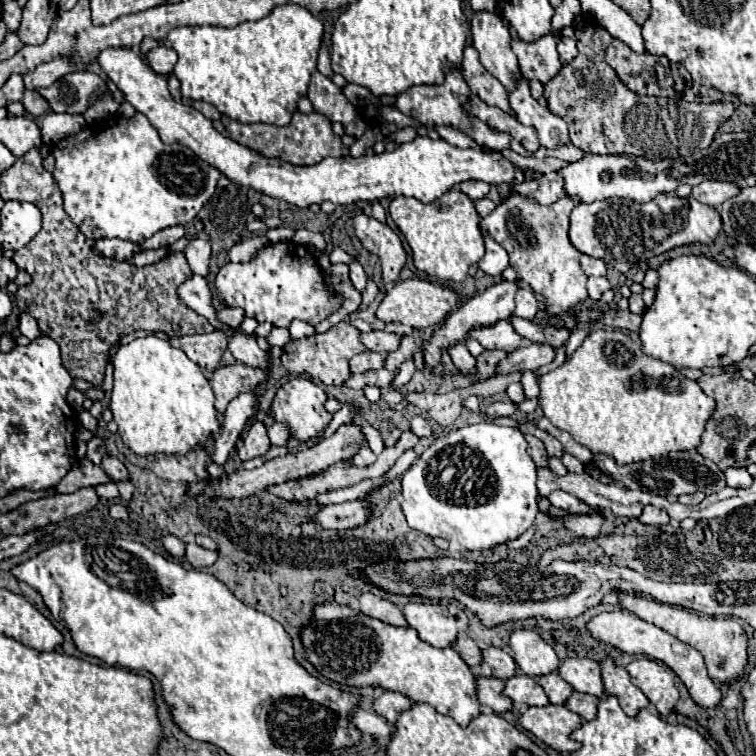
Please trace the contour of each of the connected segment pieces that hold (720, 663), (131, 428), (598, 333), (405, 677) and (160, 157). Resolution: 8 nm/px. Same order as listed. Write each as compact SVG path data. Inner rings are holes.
M629 592L617 594L617 596L619 596L619 602L621 602L621 608L635 612L639 618L663 628L671 636L675 636L681 642L699 650L703 660L705 660L705 666L709 670L709 676L713 680L729 682L731 678L743 676L743 670L745 670L745 664L747 664L747 634L737 620L733 620L733 618L711 618L711 616L695 614L695 612L689 612L681 606L661 604L661 602L655 602L655 600L639 598L639 596L629 594Z
M147 336L119 346L113 358L113 368L113 420L119 424L119 436L125 446L135 454L151 456L157 452L187 452L219 430L219 412L213 406L215 398L207 378L185 352L173 348L167 340Z
M595 330L585 342L555 370L537 376L541 394L539 408L553 426L569 432L591 452L603 452L625 466L637 460L665 456L675 450L689 450L701 442L701 428L713 412L709 398L697 382L681 376L671 364L643 352L641 342L631 340L621 330Z
M321 602L315 604L311 622L301 628L301 642L307 660L331 682L401 692L411 702L425 702L461 726L467 726L481 712L475 694L475 676L461 656L453 648L435 648L423 642L409 626L391 626L349 606Z
M137 112L133 118L111 116L101 124L89 124L73 136L63 138L51 152L55 156L53 178L63 196L65 212L79 226L79 230L91 238L121 238L131 242L143 242L155 232L191 222L201 206L215 192L221 172L207 162L199 160L187 146L175 142L165 144L157 130L149 124L147 116Z

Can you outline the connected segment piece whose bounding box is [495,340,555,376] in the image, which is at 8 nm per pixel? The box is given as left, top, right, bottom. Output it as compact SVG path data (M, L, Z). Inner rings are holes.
M525 340L525 346L519 346L495 366L495 376L505 376L511 372L527 372L527 370L537 372L541 366L549 364L553 356L555 356L555 348Z

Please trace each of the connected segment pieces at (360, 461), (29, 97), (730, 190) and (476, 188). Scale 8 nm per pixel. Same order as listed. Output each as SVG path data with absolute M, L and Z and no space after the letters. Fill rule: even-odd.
M369 448L359 450L359 454L355 454L355 456L351 458L351 462L353 462L355 466L371 466L375 460L377 460L377 456L375 456Z
M25 90L23 106L33 116L41 116L41 114L47 114L49 112L49 102L39 92L35 92L35 90Z
M705 180L701 184L697 184L691 192L691 196L703 204L721 208L721 204L733 196L737 196L741 192L741 188L733 182L719 182L719 180Z
M469 180L465 184L459 184L459 188L471 198L471 200L481 200L489 194L489 184L485 182L477 182L477 180Z

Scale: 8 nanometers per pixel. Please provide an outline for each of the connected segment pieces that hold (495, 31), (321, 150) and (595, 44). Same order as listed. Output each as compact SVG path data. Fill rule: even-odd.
M475 12L471 18L471 46L479 52L481 64L507 90L513 88L513 76L519 74L517 56L511 50L509 28L495 12Z
M315 110L311 114L293 112L289 126L283 126L283 128L273 126L273 124L241 124L227 116L223 116L221 122L223 122L223 136L251 148L253 152L265 158L281 158L295 166L313 166L321 162L325 156L347 156L349 154L349 150L341 144L341 138L331 130L331 120Z
M591 24L583 26L583 30L575 30L575 42L579 48L579 56L573 62L565 64L561 72L545 84L545 100L547 100L549 110L567 122L571 144L575 144L577 148L585 152L593 152L593 154L623 154L625 152L625 154L643 156L649 160L677 158L679 144L677 140L671 140L665 126L659 124L661 120L659 104L641 104L643 102L641 96L629 90L619 80L615 70L605 62L605 48L609 46L609 40L611 40L609 32L605 32L603 28L591 26Z

